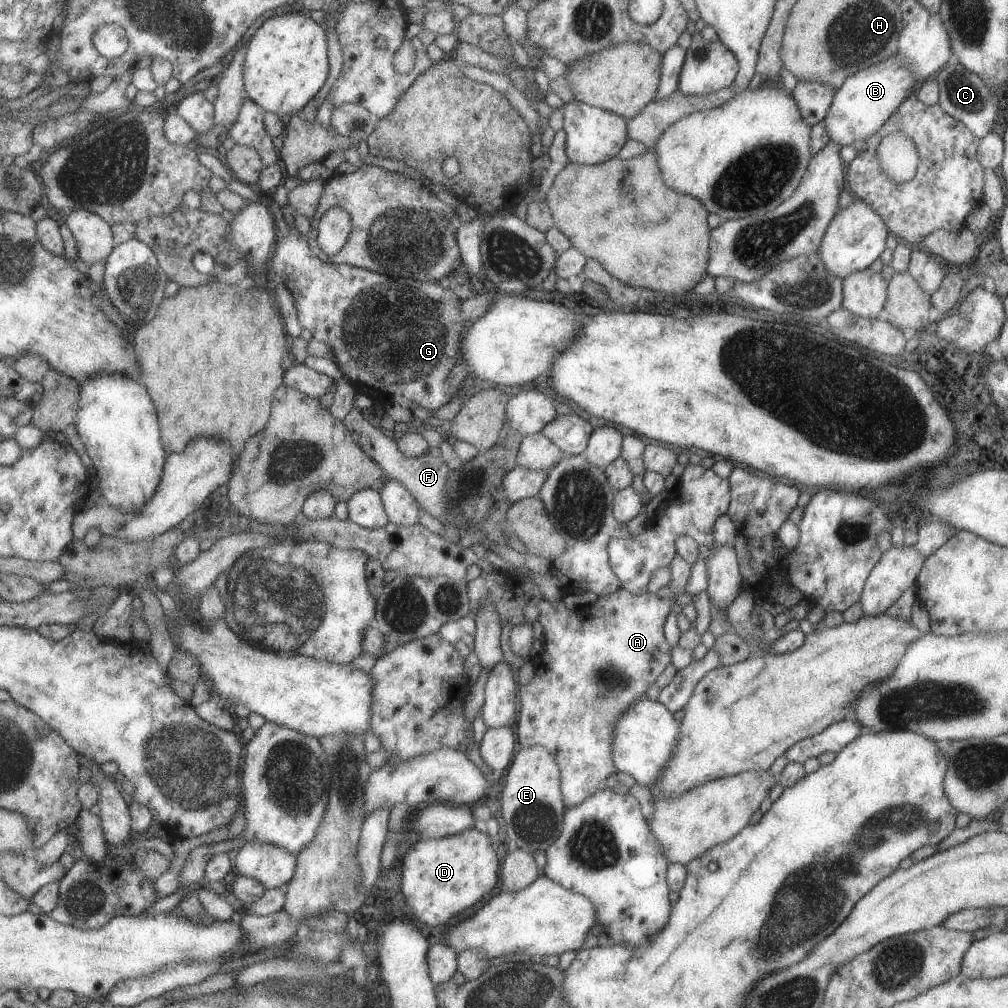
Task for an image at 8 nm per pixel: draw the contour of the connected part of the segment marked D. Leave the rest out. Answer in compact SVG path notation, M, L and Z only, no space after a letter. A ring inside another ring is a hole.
M481 826L462 834L439 839L420 838L404 859L404 892L421 922L430 926L448 926L450 918L464 914L482 902L502 880L502 860L494 846L494 837Z

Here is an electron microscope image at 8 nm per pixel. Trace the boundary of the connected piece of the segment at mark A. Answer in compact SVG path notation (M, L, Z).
M624 588L575 610L568 608L564 599L557 603L544 599L538 603L538 620L546 630L546 652L535 678L520 688L519 742L526 748L542 745L555 753L563 768L563 791L568 809L606 789L606 778L618 771L612 758L615 724L645 695L646 687L654 683L671 662L672 647L663 626L669 623L673 604L670 599L660 599L654 593L635 595Z

